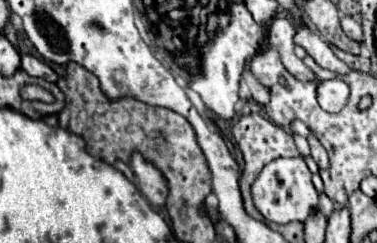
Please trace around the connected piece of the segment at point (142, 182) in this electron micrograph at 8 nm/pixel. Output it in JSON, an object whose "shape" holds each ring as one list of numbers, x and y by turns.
{"shape":[[132,155,132,171,136,175,136,185,140,189,140,193,150,201,150,205,154,207,164,207,166,203,166,195,168,195,168,187,164,183,164,177,160,175,160,171,156,171,150,163,146,163,142,159,142,155]]}

